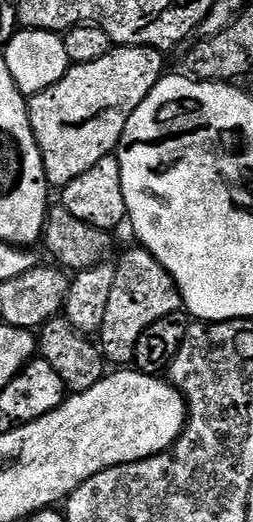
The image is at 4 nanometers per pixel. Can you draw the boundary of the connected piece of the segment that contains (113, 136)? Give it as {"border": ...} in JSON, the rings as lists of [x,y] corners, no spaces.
{"border":[[[117,46],[95,62],[72,65],[55,86],[28,97],[31,130],[54,189],[64,190],[79,174],[87,174],[99,158],[117,152],[127,120],[166,75],[161,56],[156,48]]]}

